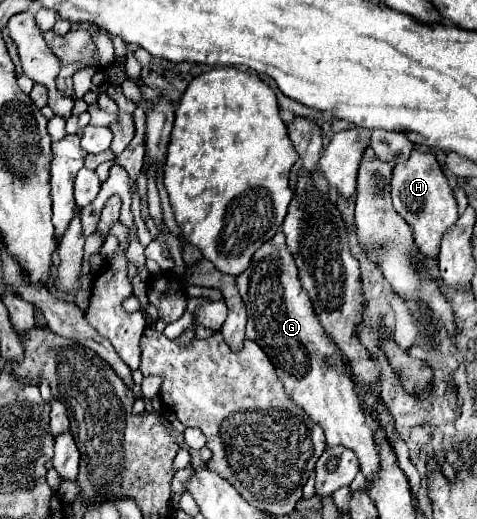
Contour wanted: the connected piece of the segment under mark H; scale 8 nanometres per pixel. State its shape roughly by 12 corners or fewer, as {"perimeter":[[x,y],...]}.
{"perimeter":[[417,151],[393,167],[395,211],[417,249],[437,257],[457,201],[437,157]]}

